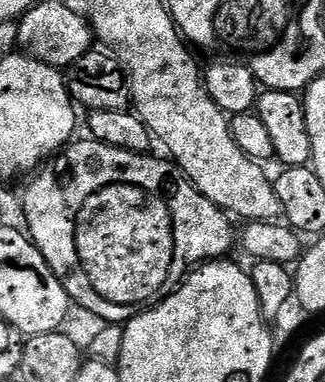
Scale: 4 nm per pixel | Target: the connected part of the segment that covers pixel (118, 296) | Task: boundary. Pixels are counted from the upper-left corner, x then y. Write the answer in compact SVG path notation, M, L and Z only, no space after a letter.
M85 137L81 143L79 141L69 143L55 158L45 162L27 180L29 183L24 187L24 219L28 222L28 227L26 226L27 234L32 242L36 244L36 248L42 253L46 265L50 265L54 277L58 277L58 281L66 289L69 300L75 306L77 303L82 310L89 311L90 314L104 319L100 321L105 324L127 324L128 320L134 318L135 315L142 314L149 307L156 306L157 303L171 295L184 282L190 269L209 261L223 260L227 256L224 254L231 249L232 243L234 247L234 235L232 239L233 220L225 212L221 211L218 205L211 203L190 182L188 176L176 166L175 162L169 161L167 158L164 158L165 160L155 159L153 155L152 153L128 152L126 149L114 148L110 144L99 143L91 137Z

